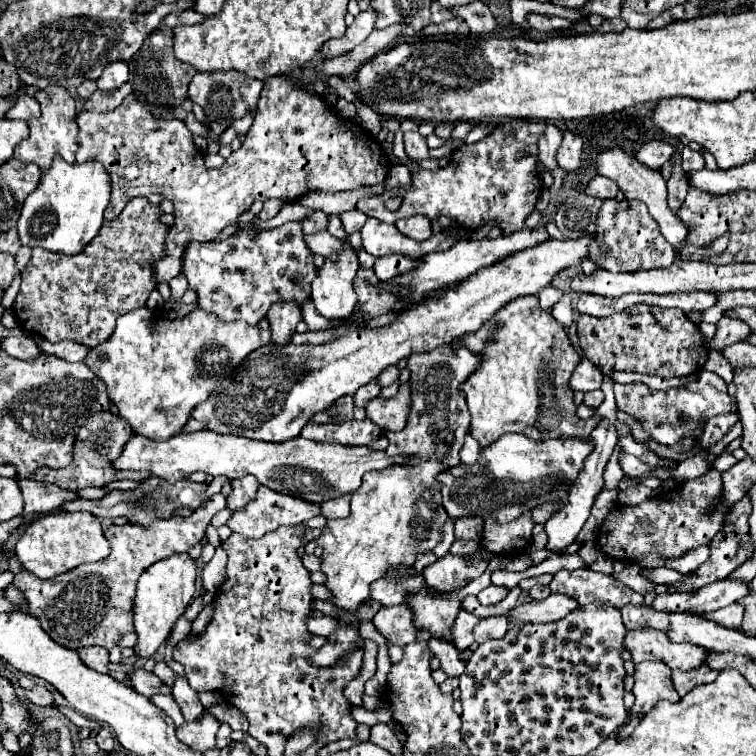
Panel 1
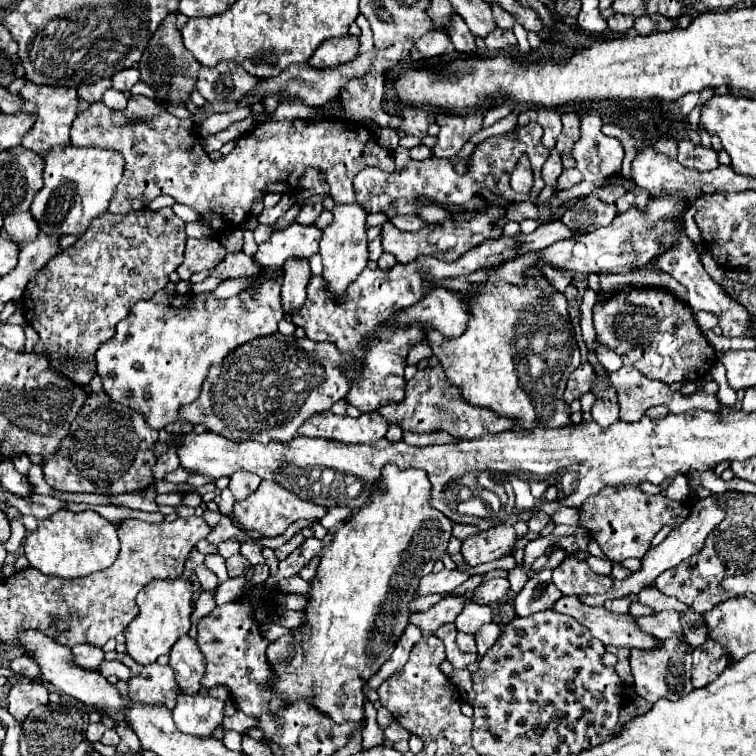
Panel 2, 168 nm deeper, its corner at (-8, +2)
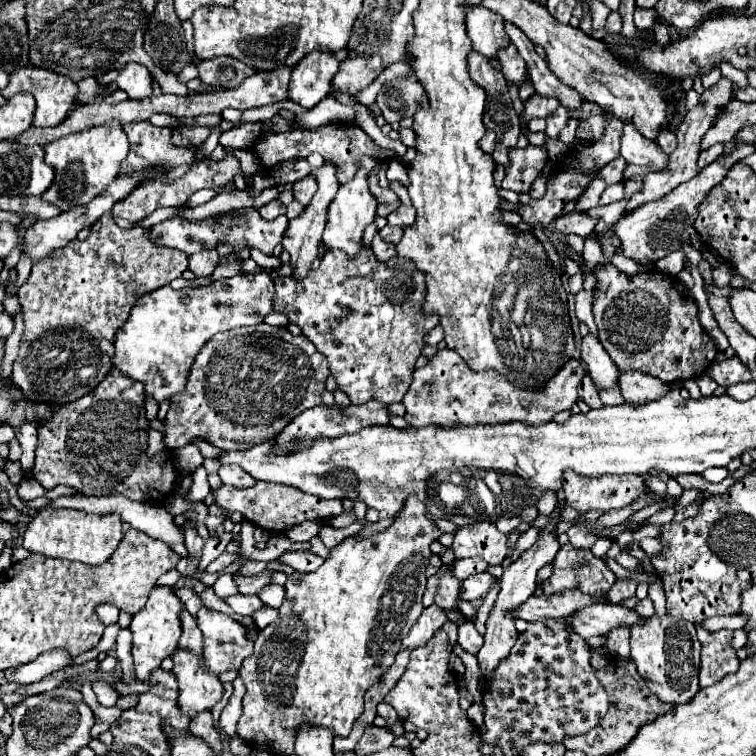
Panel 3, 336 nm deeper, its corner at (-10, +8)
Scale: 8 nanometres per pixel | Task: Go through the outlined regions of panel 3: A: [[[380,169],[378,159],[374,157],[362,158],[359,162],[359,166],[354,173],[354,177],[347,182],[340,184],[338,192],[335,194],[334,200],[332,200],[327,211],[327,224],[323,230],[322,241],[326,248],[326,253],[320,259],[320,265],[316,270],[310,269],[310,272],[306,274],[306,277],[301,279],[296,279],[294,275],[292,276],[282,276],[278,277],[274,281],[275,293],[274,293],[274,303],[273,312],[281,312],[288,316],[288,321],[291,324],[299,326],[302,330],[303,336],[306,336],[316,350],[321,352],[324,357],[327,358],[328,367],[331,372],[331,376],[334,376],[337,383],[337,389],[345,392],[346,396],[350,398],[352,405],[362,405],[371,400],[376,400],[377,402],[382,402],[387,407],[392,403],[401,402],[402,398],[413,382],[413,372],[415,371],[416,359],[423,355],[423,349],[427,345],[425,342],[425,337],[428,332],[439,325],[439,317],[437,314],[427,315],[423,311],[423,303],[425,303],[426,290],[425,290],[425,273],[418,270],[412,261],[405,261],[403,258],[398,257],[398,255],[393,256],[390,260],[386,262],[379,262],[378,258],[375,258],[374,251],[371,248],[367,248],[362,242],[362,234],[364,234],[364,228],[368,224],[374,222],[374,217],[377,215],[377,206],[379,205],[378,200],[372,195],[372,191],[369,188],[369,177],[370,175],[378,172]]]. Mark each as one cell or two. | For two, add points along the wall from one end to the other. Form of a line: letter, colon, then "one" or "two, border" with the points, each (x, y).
A: two, border (362, 243), (360, 251), (351, 259), (341, 249), (326, 249)

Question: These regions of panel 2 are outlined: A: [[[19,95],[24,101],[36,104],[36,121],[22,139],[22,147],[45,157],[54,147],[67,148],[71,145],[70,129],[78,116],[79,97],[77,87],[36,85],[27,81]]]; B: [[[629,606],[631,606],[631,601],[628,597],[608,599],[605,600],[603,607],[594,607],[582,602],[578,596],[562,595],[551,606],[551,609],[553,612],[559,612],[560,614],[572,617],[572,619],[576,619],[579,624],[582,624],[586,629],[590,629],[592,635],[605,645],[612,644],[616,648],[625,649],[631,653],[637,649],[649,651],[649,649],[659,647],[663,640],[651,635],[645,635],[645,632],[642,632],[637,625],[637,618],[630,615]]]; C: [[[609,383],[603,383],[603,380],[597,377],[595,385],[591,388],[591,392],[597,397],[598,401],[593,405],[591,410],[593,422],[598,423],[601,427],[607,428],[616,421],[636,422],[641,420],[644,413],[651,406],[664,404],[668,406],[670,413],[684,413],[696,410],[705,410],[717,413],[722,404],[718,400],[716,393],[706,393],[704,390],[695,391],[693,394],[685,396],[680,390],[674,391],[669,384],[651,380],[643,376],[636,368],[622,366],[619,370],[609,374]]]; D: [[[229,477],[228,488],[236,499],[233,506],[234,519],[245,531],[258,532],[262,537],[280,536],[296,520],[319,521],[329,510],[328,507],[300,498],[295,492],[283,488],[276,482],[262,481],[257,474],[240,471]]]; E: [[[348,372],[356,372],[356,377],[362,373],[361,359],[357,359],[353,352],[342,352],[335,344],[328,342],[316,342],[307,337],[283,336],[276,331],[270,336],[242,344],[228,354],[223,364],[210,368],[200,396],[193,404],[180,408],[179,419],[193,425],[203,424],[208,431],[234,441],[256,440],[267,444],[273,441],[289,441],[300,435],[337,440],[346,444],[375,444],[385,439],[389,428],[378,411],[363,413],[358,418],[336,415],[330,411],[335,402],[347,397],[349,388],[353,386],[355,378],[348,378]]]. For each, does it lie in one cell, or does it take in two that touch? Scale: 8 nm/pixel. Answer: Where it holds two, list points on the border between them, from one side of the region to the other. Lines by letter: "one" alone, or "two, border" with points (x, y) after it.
A: one
B: two, border (602, 607), (618, 614), (628, 613)
C: two, border (609, 382), (616, 392), (620, 419)
D: two, border (263, 481), (244, 499), (236, 501)
E: two, border (329, 410), (319, 411), (310, 416), (297, 429), (298, 435)

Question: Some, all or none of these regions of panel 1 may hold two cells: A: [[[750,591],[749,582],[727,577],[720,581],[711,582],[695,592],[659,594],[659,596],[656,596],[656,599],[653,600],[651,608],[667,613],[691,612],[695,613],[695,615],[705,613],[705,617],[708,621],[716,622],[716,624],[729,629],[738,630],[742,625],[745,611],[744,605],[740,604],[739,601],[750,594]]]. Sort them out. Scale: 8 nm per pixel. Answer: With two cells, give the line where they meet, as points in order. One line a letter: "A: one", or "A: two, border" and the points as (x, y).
A: two, border (738, 601), (733, 601), (724, 607), (705, 613)

